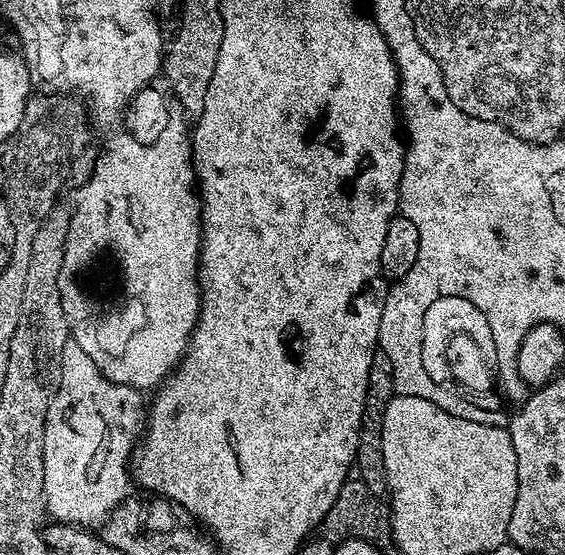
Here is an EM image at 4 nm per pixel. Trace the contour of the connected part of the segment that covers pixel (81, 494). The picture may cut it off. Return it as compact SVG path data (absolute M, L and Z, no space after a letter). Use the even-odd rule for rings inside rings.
M71 338L66 344L66 349L62 355L62 379L59 383L57 393L53 400L50 401L50 409L47 411L46 429L44 430L44 448L43 448L43 494L46 498L47 513L59 524L70 524L83 528L85 530L98 530L105 525L121 504L127 503L132 485L132 453L139 443L140 437L144 432L144 400L142 404L143 393L136 388L130 388L126 384L113 384L106 379L103 372L98 369L96 362L88 358L88 354L82 348L77 339Z

